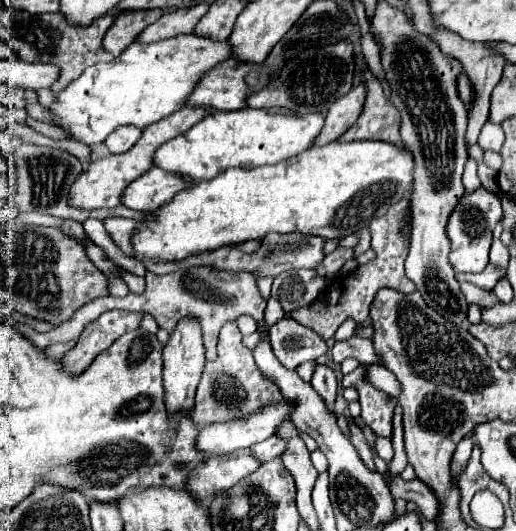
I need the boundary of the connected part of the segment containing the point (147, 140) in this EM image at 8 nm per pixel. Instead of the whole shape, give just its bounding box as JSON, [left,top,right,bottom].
[71,107,209,209]

